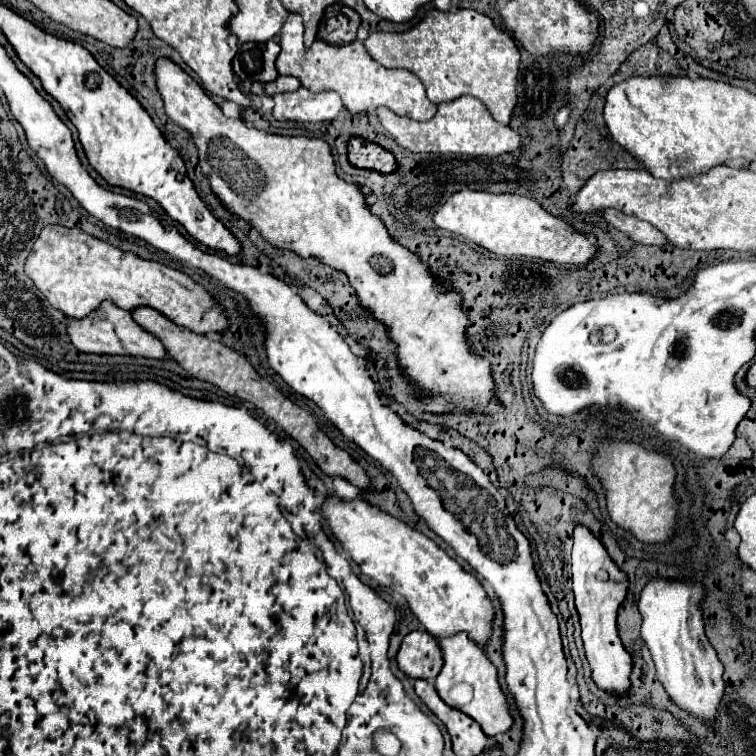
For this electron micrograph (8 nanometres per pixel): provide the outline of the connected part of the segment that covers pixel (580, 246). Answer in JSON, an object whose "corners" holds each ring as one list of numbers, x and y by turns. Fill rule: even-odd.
{"corners":[[458,191,434,215,434,223,460,235,498,257,534,257,560,265,582,265,596,253,596,237,584,235,566,221,550,215,534,199,522,195,496,195,486,191]]}

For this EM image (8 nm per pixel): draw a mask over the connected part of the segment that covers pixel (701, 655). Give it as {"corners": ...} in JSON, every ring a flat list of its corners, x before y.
{"corners":[[666,579,650,581,638,601,642,613,642,639,656,663,658,679,678,707,710,723,718,715,718,703,724,693,724,667,704,635,700,603,704,589,696,583,670,583]]}

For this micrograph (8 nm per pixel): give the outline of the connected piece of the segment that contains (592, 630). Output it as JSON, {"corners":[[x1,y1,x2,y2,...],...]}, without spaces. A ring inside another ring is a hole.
{"corners":[[574,529,574,551,572,551,572,585,576,597,576,609,582,625,582,641,586,649,586,657,592,667,592,679,598,687,612,693,626,693,630,687,628,675,632,671,632,659,628,651,622,647,618,637,616,617,618,607,626,597,626,575,612,563,604,545,586,529],[596,573,608,573,608,581,600,581]]}

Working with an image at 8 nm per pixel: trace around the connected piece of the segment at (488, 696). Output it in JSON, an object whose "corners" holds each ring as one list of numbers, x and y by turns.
{"corners":[[456,633,454,637,448,637,448,639,438,639,440,647,442,647,442,653,444,653,444,667,440,671,440,675,436,677,434,681,434,687,438,691,438,695,448,703,452,705,452,699,448,695,448,691,456,685,456,683,470,683,474,687,474,699,472,703,468,705,462,705,458,707,462,713,470,715,472,719,476,719,480,725,482,725,482,731,488,735,488,737,494,737,498,733,506,733,512,729,514,725,514,717,510,713,510,707,508,707,508,699,498,683,498,671,496,667,488,661,488,657,484,655,484,651,472,643,468,639,468,635,464,633]]}

